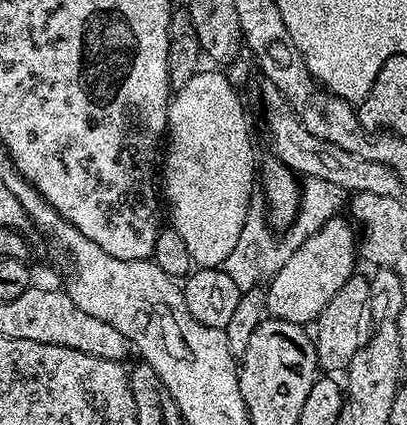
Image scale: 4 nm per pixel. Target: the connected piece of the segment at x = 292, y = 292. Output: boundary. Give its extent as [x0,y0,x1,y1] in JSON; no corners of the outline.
[266,217,358,325]

